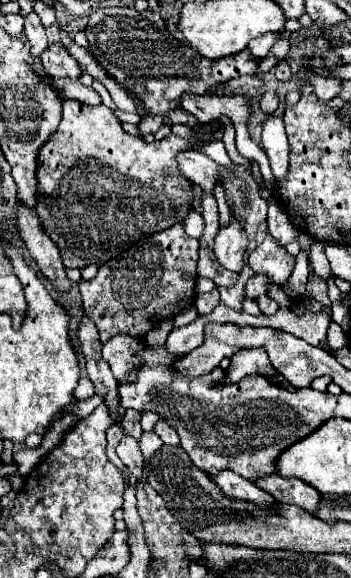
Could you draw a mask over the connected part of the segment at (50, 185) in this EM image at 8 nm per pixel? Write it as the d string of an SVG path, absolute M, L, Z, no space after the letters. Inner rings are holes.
M63 101L63 119L55 135L39 151L39 203L37 213L45 233L59 247L63 265L67 269L83 269L87 265L103 265L117 257L121 251L139 243L151 233L169 229L171 225L183 223L189 209L193 209L193 185L179 173L177 153L193 151L201 143L209 143L219 129L219 121L203 123L195 127L193 137L167 135L161 141L145 143L137 135L129 135L121 129L121 121L105 105L89 107L79 101Z

